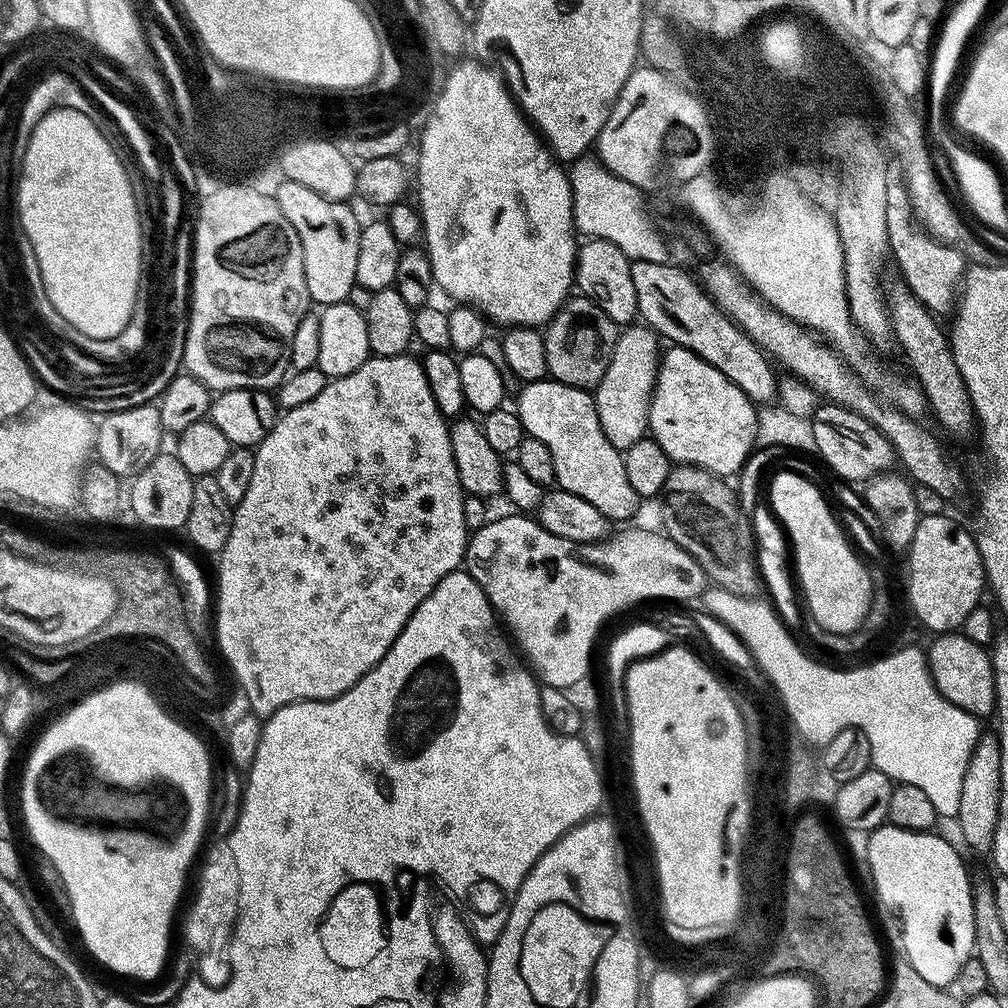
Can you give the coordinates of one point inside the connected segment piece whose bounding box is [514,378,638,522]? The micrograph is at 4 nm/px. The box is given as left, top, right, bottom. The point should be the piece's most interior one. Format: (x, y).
(564, 418)

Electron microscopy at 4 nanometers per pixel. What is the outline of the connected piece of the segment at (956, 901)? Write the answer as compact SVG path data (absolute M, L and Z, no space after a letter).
M891 822L874 828L870 832L869 852L866 867L872 871L872 884L876 887L876 900L884 908L892 911L896 924L900 927L902 954L909 960L914 970L926 978L926 982L947 989L960 979L962 966L973 959L975 942L975 918L973 881L968 881L968 872L956 853L956 848L948 840L935 836L935 831L916 831L900 828Z

